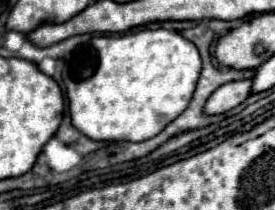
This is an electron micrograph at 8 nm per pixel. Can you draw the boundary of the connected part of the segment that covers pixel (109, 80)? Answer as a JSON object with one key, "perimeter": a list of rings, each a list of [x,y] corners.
{"perimeter":[[[140,29],[124,35],[100,35],[78,45],[66,59],[62,81],[68,95],[72,125],[94,141],[146,141],[156,137],[190,103],[202,61],[194,43],[176,31]]]}

